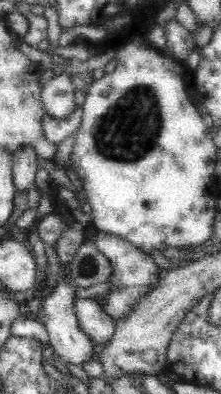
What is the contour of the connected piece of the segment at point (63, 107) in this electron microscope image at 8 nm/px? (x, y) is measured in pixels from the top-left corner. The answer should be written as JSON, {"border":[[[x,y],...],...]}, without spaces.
{"border":[[[70,74],[54,75],[41,86],[40,99],[44,113],[58,119],[72,115],[80,106],[80,94],[70,80]]]}

